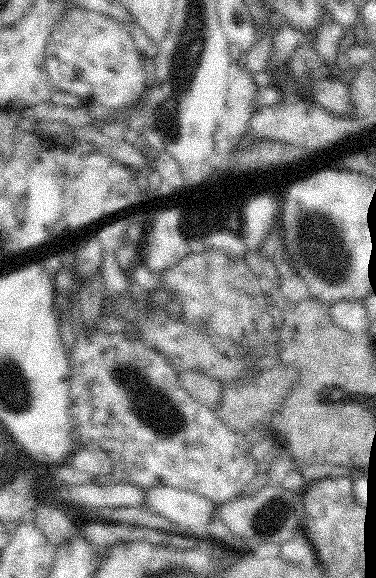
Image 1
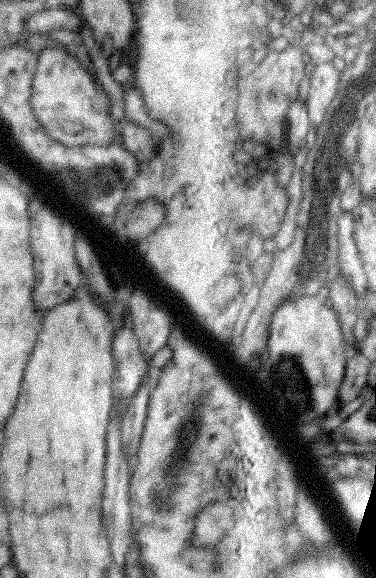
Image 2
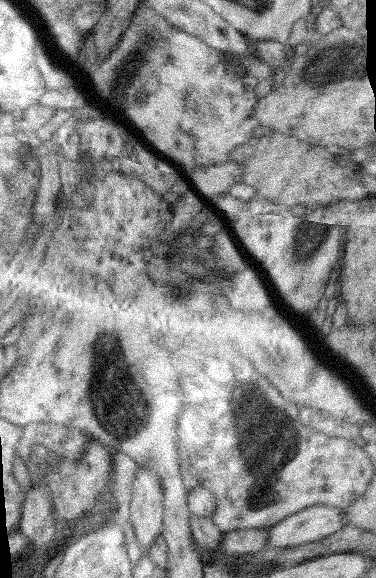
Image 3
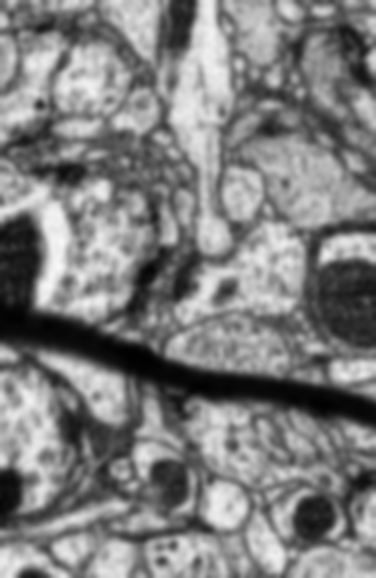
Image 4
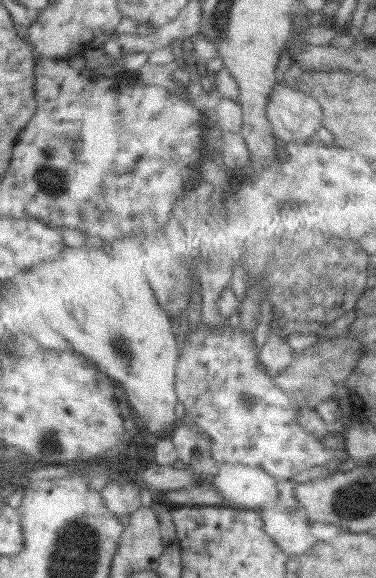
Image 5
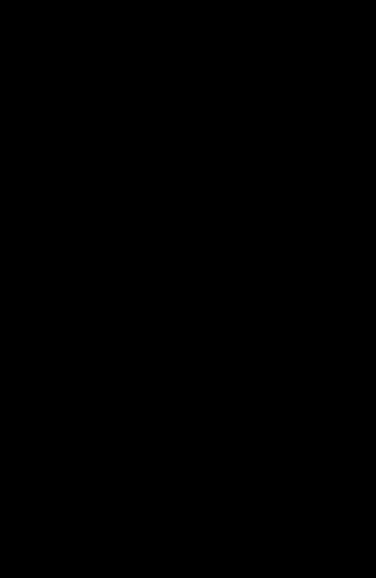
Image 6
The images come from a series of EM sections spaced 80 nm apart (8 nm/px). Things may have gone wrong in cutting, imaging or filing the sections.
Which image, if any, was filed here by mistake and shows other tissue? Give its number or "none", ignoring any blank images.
2

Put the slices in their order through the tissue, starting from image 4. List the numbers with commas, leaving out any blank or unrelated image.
4, 5, 1, 3

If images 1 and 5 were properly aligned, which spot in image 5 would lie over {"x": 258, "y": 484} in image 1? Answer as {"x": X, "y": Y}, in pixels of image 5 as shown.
{"x": 338, "y": 458}

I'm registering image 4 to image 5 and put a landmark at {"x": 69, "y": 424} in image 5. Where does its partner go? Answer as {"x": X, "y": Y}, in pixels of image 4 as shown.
{"x": 18, "y": 467}

